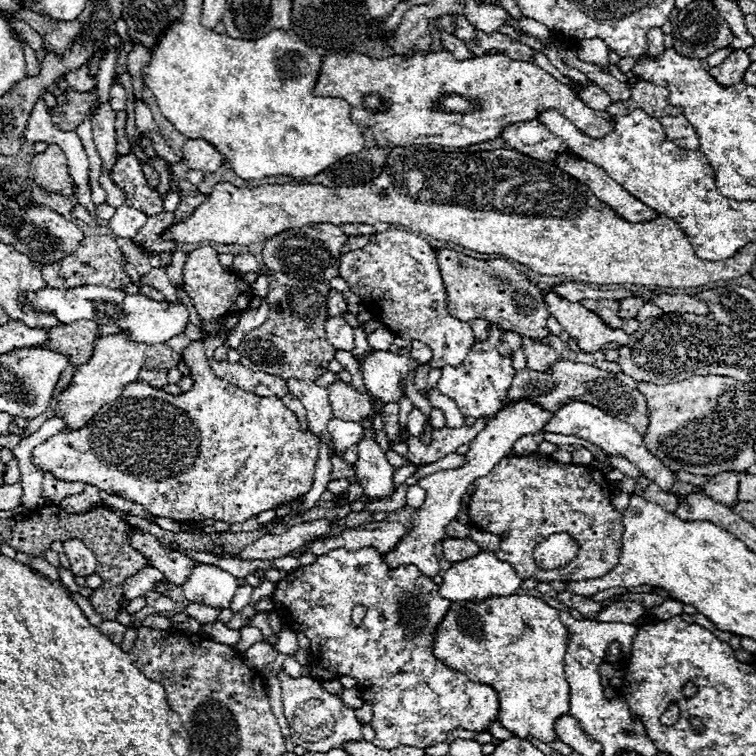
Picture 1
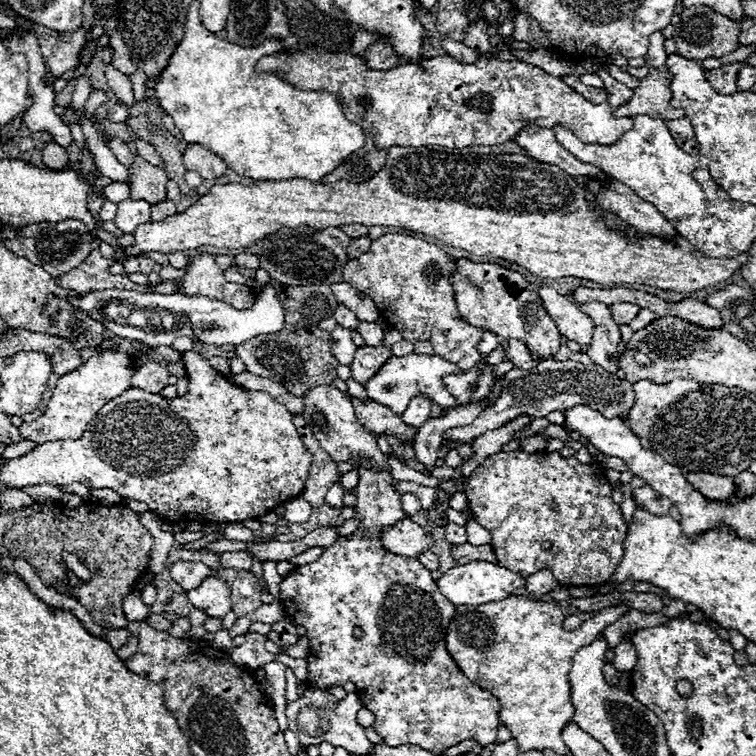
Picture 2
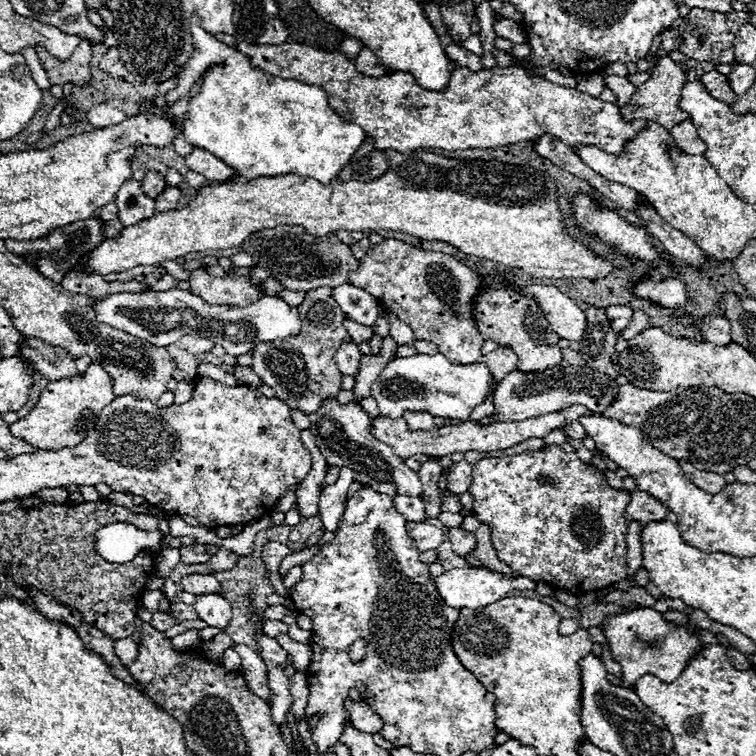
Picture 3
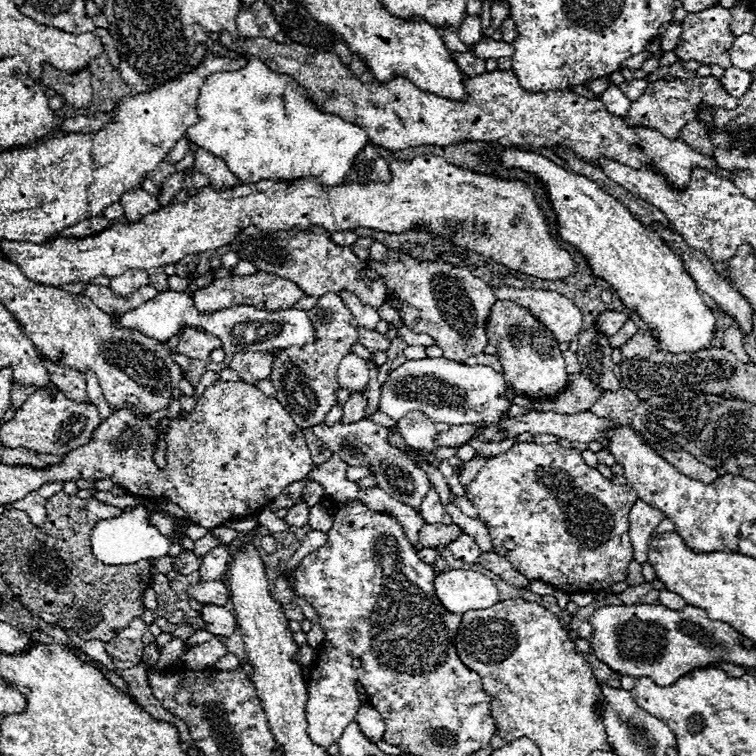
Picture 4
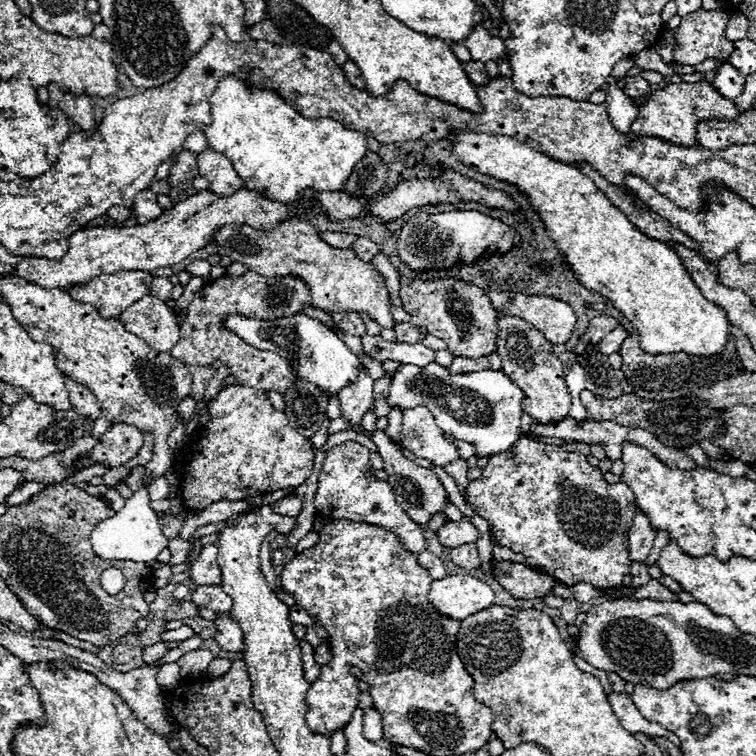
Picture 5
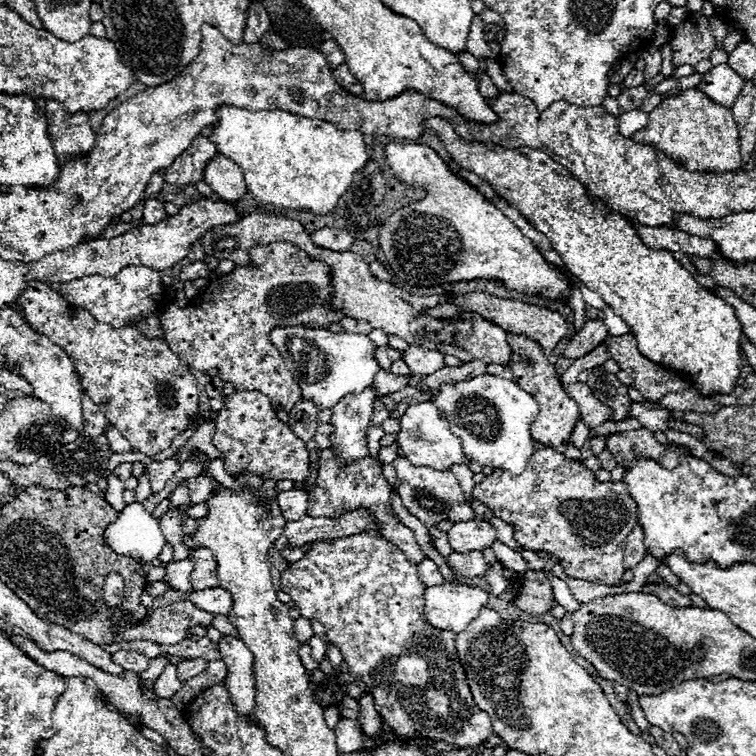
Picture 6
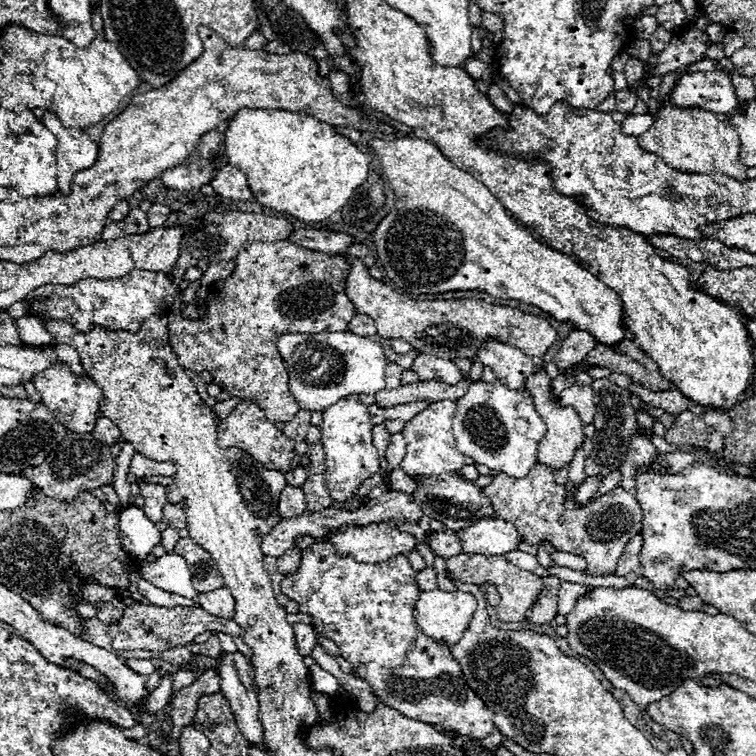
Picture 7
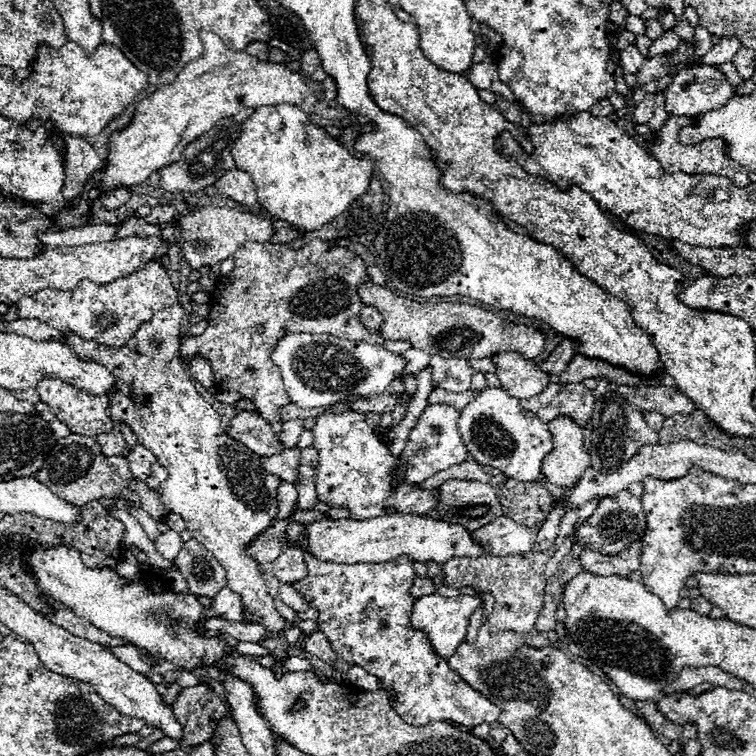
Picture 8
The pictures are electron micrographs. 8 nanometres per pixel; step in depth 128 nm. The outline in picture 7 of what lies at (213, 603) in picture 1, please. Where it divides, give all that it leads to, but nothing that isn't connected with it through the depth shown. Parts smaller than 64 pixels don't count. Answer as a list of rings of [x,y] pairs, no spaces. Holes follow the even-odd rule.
[[[240,652],[224,656],[220,666],[220,692],[228,700],[242,736],[250,744],[264,746],[258,690],[250,678],[250,664]]]

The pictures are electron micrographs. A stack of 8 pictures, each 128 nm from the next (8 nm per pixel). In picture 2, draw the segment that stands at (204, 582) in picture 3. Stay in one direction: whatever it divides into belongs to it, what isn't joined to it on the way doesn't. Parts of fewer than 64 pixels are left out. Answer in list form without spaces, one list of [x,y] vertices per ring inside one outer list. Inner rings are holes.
[[[176,562],[170,568],[170,576],[176,584],[180,584],[186,592],[198,588],[208,576],[210,576],[210,568],[202,562]]]

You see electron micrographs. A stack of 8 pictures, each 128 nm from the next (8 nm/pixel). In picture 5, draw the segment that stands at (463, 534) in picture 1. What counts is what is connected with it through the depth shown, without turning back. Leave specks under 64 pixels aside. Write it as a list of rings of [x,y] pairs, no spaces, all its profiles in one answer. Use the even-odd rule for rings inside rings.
[[[464,544],[464,546],[458,546],[458,548],[452,548],[450,550],[450,560],[464,568],[464,570],[474,570],[474,568],[480,568],[480,558],[478,558],[478,550],[474,544]]]

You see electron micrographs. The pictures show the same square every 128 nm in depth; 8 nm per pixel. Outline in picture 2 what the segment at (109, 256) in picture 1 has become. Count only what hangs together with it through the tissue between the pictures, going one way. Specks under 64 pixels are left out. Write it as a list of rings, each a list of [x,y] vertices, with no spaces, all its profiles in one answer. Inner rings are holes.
[[[92,242],[92,254],[74,270],[66,272],[58,278],[58,286],[66,290],[74,290],[78,294],[88,294],[96,290],[106,288],[120,288],[120,290],[132,290],[134,282],[128,280],[128,276],[110,276],[108,272],[110,260],[106,260],[98,252],[98,242]]]

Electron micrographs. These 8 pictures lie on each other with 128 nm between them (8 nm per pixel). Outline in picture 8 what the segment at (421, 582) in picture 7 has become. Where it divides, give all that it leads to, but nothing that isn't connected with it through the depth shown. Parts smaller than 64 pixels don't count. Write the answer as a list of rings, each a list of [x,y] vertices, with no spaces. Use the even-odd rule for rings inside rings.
[[[416,578],[414,586],[412,586],[412,596],[414,598],[418,598],[422,594],[432,594],[432,592],[436,592],[436,590],[434,590],[434,584],[432,584],[430,578]]]

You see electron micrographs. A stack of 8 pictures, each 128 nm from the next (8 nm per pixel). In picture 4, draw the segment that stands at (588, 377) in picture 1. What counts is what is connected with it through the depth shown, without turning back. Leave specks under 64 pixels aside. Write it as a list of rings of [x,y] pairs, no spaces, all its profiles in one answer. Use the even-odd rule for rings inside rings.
[[[570,374],[570,386],[566,388],[566,394],[560,394],[554,402],[530,402],[528,398],[516,396],[510,388],[510,400],[518,406],[532,408],[538,412],[560,412],[560,414],[572,414],[578,410],[590,410],[590,406],[598,400],[598,394],[604,390],[594,388],[582,374]]]

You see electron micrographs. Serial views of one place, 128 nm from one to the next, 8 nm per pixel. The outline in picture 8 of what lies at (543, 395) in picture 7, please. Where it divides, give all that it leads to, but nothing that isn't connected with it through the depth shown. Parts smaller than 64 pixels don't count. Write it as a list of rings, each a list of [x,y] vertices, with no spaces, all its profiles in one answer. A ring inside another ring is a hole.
[[[566,416],[552,420],[548,430],[554,436],[554,450],[544,458],[542,474],[560,488],[576,486],[590,466],[590,454],[582,442],[582,430]]]

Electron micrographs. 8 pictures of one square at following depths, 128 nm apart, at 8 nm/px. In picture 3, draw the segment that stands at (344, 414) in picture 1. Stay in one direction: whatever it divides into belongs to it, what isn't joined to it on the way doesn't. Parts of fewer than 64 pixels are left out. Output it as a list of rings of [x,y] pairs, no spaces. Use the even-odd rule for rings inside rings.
[[[570,406],[570,408],[564,408],[560,412],[552,412],[552,414],[546,414],[546,416],[536,416],[536,418],[526,418],[526,420],[514,420],[514,422],[492,422],[492,424],[486,424],[482,426],[480,422],[476,420],[468,420],[468,422],[462,422],[462,424],[456,424],[456,426],[444,426],[444,428],[434,428],[434,430],[420,430],[420,432],[410,432],[404,418],[386,418],[386,416],[378,416],[374,418],[374,436],[382,442],[386,442],[400,458],[412,458],[414,454],[430,454],[430,456],[450,456],[452,452],[468,452],[468,450],[478,450],[478,452],[492,452],[492,450],[504,450],[504,448],[510,448],[522,440],[528,440],[528,438],[544,438],[546,434],[550,434],[552,430],[562,430],[568,438],[576,438],[576,440],[584,440],[586,438],[586,430],[582,428],[580,424],[580,416],[590,416],[594,412],[590,412],[586,406]]]

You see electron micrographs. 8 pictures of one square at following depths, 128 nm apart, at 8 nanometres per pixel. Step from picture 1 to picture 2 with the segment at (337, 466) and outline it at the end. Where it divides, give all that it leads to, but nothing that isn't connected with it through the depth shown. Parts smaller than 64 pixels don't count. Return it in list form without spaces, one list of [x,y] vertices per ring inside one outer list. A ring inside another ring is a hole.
[[[294,416],[294,424],[298,426],[298,434],[304,442],[304,446],[310,450],[312,454],[312,466],[310,466],[310,474],[306,478],[306,486],[302,490],[302,498],[312,506],[318,508],[324,504],[324,496],[328,492],[328,488],[338,482],[340,474],[336,470],[334,460],[318,446],[318,440],[314,438],[314,434],[310,432],[308,424],[304,422],[304,418]]]

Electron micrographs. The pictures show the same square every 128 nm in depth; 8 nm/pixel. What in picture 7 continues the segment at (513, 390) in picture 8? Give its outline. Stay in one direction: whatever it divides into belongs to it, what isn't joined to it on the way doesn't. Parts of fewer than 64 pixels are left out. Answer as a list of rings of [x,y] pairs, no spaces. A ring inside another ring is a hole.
[[[486,340],[478,350],[476,358],[484,366],[490,366],[496,378],[502,380],[502,384],[508,386],[510,390],[524,388],[526,378],[542,370],[542,366],[534,362],[534,358],[522,354],[514,346],[508,346],[496,340]]]

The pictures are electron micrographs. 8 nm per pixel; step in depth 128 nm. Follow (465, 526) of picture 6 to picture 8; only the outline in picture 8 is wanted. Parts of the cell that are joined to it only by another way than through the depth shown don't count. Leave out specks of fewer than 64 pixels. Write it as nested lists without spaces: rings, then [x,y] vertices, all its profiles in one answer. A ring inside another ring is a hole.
[[[500,516],[494,522],[470,532],[474,538],[478,538],[488,554],[494,556],[508,556],[508,554],[524,554],[534,548],[534,540],[538,536],[538,530],[542,524],[536,524],[534,528],[520,526],[512,518]]]

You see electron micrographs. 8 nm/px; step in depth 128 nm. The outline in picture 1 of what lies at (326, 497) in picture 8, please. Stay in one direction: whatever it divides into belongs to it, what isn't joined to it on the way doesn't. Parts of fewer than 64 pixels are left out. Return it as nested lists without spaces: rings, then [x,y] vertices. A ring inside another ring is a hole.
[[[328,318],[326,320],[326,338],[334,346],[334,350],[350,352],[354,348],[354,330],[348,326],[344,318]]]

